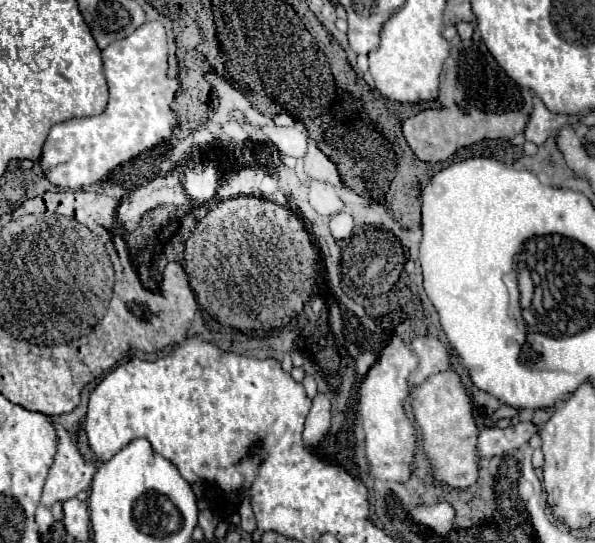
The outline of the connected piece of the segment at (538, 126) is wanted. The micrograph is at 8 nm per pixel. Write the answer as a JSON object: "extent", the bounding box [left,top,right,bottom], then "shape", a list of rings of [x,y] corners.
{"extent":[525,96,579,146],"shape":[[[535,96],[533,100],[535,108],[533,108],[533,114],[527,122],[527,128],[525,128],[525,138],[537,146],[541,146],[549,134],[553,134],[557,128],[561,128],[563,124],[575,124],[579,120],[579,116],[563,116],[563,114],[553,114],[547,110],[547,106]]]}

